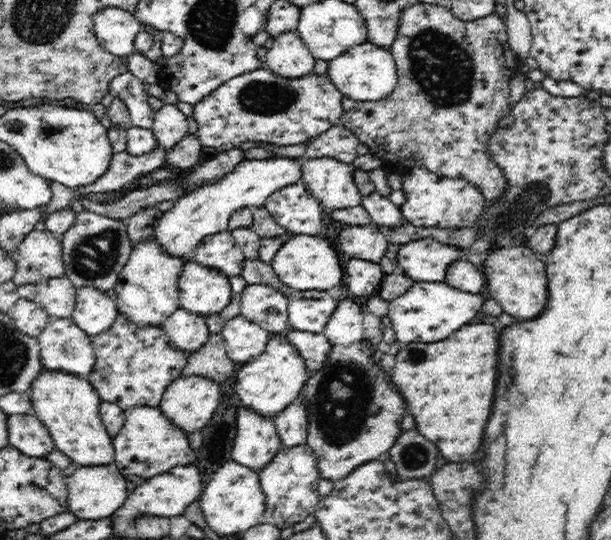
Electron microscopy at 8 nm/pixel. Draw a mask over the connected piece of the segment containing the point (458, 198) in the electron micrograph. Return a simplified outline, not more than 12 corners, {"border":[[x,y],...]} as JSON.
{"border":[[424,168],[403,177],[404,221],[470,228],[486,201],[474,184]]}

